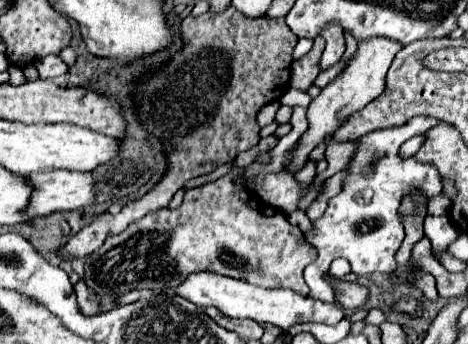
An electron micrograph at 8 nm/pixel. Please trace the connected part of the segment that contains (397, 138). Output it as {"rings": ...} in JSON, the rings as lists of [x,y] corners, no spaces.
{"rings":[[[418,115],[418,117],[416,117],[416,119],[410,119],[410,121],[408,121],[408,123],[404,123],[404,125],[400,125],[400,127],[392,127],[392,129],[382,129],[382,131],[374,131],[374,133],[368,133],[368,135],[364,135],[364,137],[362,137],[362,139],[360,139],[360,147],[358,147],[358,151],[356,151],[356,155],[354,155],[354,159],[352,159],[352,163],[350,163],[350,165],[348,165],[348,171],[350,171],[350,175],[348,175],[348,181],[346,181],[346,185],[344,185],[344,189],[342,189],[342,191],[340,191],[340,193],[338,193],[338,195],[336,195],[336,197],[332,197],[332,199],[330,199],[330,203],[328,203],[328,207],[326,207],[326,213],[324,213],[324,215],[322,215],[322,217],[320,217],[320,219],[318,219],[318,221],[314,221],[314,225],[316,225],[316,229],[314,229],[314,231],[312,231],[312,233],[310,233],[310,235],[306,235],[306,241],[308,241],[308,243],[312,243],[312,245],[314,245],[314,247],[316,247],[316,249],[318,249],[318,259],[316,259],[316,261],[314,261],[314,263],[312,263],[312,265],[308,265],[308,267],[306,267],[306,269],[304,269],[304,279],[306,279],[306,285],[308,285],[308,287],[310,287],[310,293],[308,293],[308,297],[310,297],[310,299],[320,299],[320,301],[322,301],[322,303],[334,303],[334,289],[332,289],[332,287],[330,287],[330,285],[328,285],[328,283],[326,283],[326,281],[324,281],[324,273],[326,273],[326,271],[328,271],[328,267],[330,267],[330,263],[332,263],[332,261],[334,261],[334,259],[336,259],[336,257],[344,257],[344,259],[348,259],[348,261],[350,261],[350,265],[351,265],[351,270],[352,273],[355,273],[356,275],[367,275],[367,274],[371,274],[371,273],[379,273],[378,275],[382,276],[383,275],[383,281],[379,281],[381,282],[380,284],[377,284],[378,287],[381,288],[381,292],[382,294],[380,295],[380,300],[383,300],[388,312],[385,312],[387,315],[387,321],[389,322],[393,322],[394,321],[390,321],[390,319],[388,319],[388,313],[394,313],[394,311],[391,309],[391,305],[398,300],[401,297],[396,297],[396,288],[395,288],[395,284],[394,284],[394,275],[391,273],[394,273],[394,255],[396,255],[396,251],[398,251],[398,249],[400,249],[400,245],[402,245],[402,241],[404,241],[404,215],[400,215],[400,203],[402,203],[402,199],[404,199],[404,195],[408,195],[408,191],[412,191],[412,187],[416,187],[416,189],[418,189],[418,191],[424,191],[424,197],[426,197],[426,199],[428,199],[428,201],[430,201],[430,199],[432,199],[432,197],[436,197],[436,195],[440,195],[440,193],[442,193],[442,183],[440,183],[440,175],[438,175],[438,171],[436,171],[436,169],[434,169],[434,167],[430,167],[430,165],[422,165],[422,163],[418,163],[418,161],[414,161],[414,159],[404,159],[404,161],[402,161],[402,159],[400,159],[400,157],[398,157],[398,149],[400,149],[400,145],[402,145],[402,143],[404,143],[404,141],[406,141],[406,139],[410,139],[410,137],[414,137],[414,135],[418,135],[418,133],[426,133],[426,131],[428,131],[428,129],[432,129],[432,127],[436,127],[436,125],[438,125],[438,123],[440,123],[440,119],[432,119],[432,117],[424,117],[424,115]]]}

